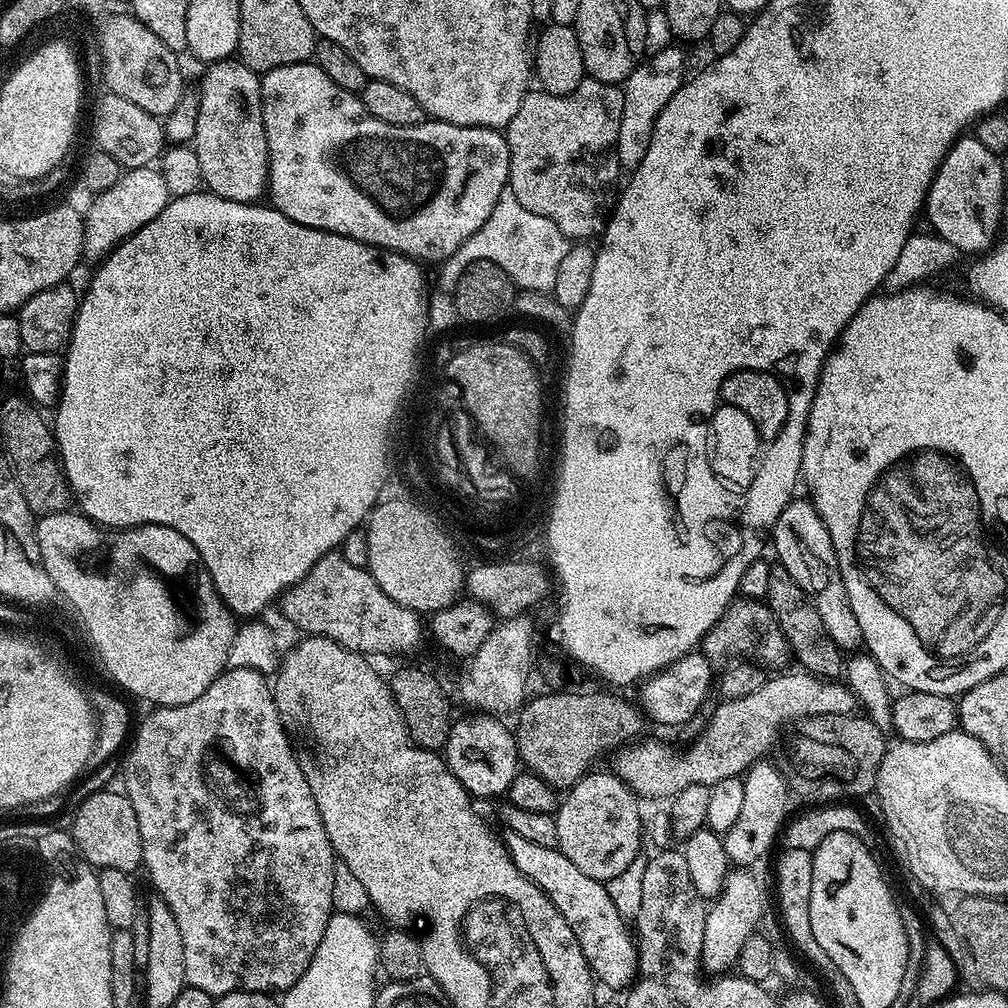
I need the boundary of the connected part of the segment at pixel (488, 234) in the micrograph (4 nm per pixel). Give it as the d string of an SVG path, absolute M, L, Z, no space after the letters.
M505 190L494 210L490 210L490 218L486 218L480 229L470 238L466 238L466 242L462 242L462 246L453 256L443 261L441 268L444 269L440 276L448 286L455 285L468 264L485 260L498 265L517 289L525 292L551 292L558 265L569 247L568 237L562 234L562 230L558 230L558 226L554 226L554 222L550 222L550 218L530 214L530 210L526 210L526 206L522 206L518 198L514 198L511 190Z

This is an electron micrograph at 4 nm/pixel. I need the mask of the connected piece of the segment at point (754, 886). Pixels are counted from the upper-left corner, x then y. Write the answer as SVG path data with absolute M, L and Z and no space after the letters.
M729 871L724 879L724 889L711 901L712 908L710 904L704 913L700 966L705 973L727 973L735 965L746 938L750 938L757 931L759 924L756 923L764 916L764 888L748 872L751 871Z

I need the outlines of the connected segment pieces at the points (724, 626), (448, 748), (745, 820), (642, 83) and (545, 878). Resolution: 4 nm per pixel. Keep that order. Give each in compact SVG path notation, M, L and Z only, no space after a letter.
M747 598L733 599L720 621L704 636L702 651L709 664L713 666L724 666L729 662L741 660L755 662L765 669L780 670L785 667L783 664L790 660L788 639L782 634L767 603Z
M472 714L464 716L451 725L449 736L442 749L443 763L462 782L468 795L473 798L479 796L501 796L508 791L510 782L514 782L521 761L517 756L516 737L511 727L504 725L503 719L494 715Z
M757 762L747 770L743 777L746 794L742 801L742 810L738 814L738 822L734 822L734 826L730 826L730 830L722 836L728 859L736 866L754 866L755 858L760 852L771 853L774 848L772 843L775 840L777 843L789 815L788 788L784 785L779 770L766 763Z
M680 46L666 47L637 64L622 85L624 101L616 143L616 157L619 158L621 169L634 169L642 162L642 158L646 158L646 150L650 150L650 138L654 134L654 122L658 114L662 114L666 102L670 102L670 98L674 98L674 94L680 89L680 74L686 70L686 52L683 47L676 47Z
M505 831L502 839L514 866L543 890L546 898L554 902L558 914L566 918L566 926L574 930L574 938L578 938L578 946L582 946L582 954L593 977L608 988L627 989L638 975L638 944L630 931L629 921L620 916L614 902L610 902L607 887L590 878L590 874L582 874L582 870L578 870L578 866L574 866L574 862L557 847L538 846L510 831Z

